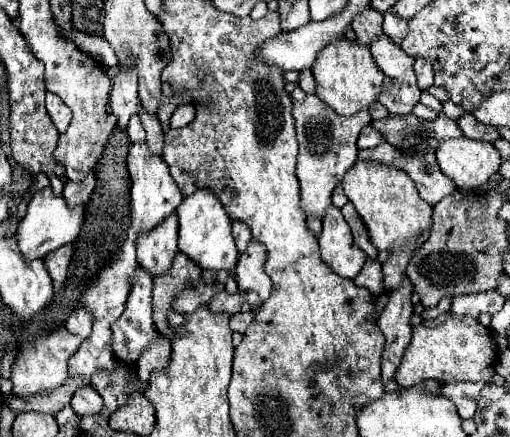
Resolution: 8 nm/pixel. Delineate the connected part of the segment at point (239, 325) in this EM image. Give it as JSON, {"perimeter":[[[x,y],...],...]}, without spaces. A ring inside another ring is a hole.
{"perimeter":[[[236,313],[236,315],[230,317],[230,329],[238,331],[238,333],[244,333],[252,319],[254,319],[254,313]]]}

